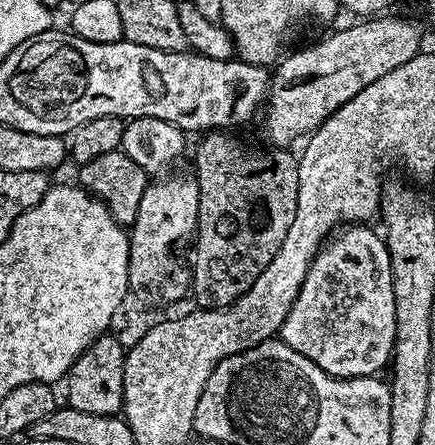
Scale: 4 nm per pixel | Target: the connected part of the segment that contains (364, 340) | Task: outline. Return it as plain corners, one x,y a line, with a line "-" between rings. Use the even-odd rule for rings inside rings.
350,225
339,230
337,235
312,261
304,285
300,285
300,293
288,317
284,317
280,339
337,379
374,377
381,372
378,371
381,367
383,370
389,364
396,341
396,293
392,293
390,251
386,248
385,238
379,232
377,235
370,225

